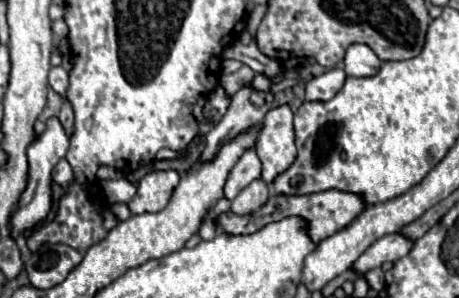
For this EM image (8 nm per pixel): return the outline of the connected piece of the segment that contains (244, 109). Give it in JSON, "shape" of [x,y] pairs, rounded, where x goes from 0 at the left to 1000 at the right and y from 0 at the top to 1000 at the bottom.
{"shape":[[[536,282],[532,295],[523,295],[523,309],[514,309],[505,322],[505,342],[497,356],[497,376],[488,383],[488,396],[462,430],[462,443],[453,443],[449,456],[449,503],[440,517],[440,537],[458,537],[466,530],[466,517],[479,503],[479,490],[488,477],[497,477],[501,463],[510,463],[514,450],[540,436],[553,416],[571,416],[575,389],[593,362],[597,315],[590,305],[580,312],[580,349],[571,362],[558,362],[545,349],[545,315],[549,315],[549,282]]]}

